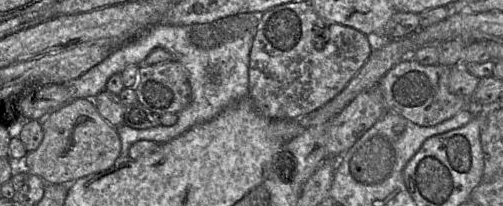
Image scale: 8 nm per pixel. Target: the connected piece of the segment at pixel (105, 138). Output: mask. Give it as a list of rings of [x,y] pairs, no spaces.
[[[77,98],[50,113],[41,122],[44,136],[39,147],[26,154],[20,168],[42,178],[46,184],[62,184],[112,167],[120,156],[121,141],[114,126],[99,113],[93,99]]]

